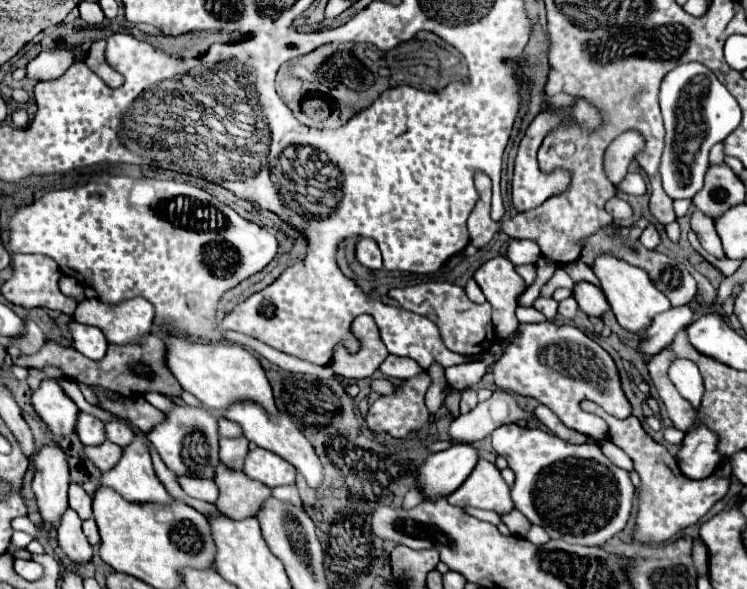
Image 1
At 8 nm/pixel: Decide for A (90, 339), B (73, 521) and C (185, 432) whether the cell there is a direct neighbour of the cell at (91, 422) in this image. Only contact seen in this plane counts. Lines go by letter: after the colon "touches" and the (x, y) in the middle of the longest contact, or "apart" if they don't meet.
A: apart
B: apart
C: apart

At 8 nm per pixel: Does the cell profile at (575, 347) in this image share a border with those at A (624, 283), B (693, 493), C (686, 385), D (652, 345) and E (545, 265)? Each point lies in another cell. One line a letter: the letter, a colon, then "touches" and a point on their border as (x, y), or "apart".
A: apart
B: touches (621, 418)
C: apart
D: apart
E: apart

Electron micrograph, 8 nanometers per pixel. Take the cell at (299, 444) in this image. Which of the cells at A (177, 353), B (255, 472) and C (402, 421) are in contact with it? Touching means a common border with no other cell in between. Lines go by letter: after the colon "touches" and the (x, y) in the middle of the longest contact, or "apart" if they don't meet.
A: touches (253, 401)
B: touches (279, 456)
C: apart

